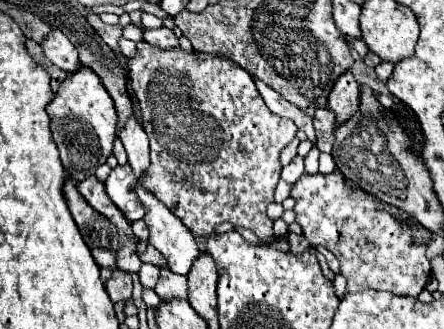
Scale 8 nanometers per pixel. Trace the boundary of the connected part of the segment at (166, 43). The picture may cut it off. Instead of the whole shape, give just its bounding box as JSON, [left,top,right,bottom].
[143,27,179,49]

